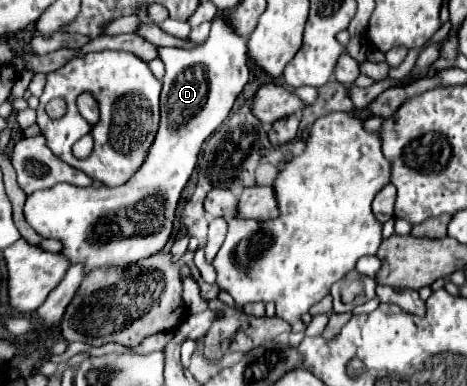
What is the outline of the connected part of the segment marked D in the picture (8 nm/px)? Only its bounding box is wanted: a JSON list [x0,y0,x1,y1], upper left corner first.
[25,17,249,273]

